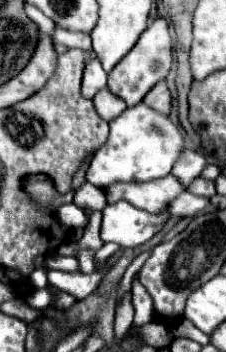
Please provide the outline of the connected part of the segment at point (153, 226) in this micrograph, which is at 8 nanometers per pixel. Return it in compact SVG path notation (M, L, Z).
M127 201L107 205L101 215L101 241L113 241L121 247L137 247L149 241L169 219L167 209L159 215L151 215L127 205Z

